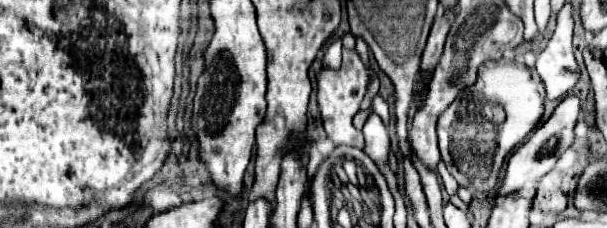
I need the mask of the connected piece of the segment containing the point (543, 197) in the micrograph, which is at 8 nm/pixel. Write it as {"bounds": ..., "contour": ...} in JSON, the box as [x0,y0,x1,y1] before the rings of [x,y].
{"bounds":[534,170,568,212],"contour":[[[554,170],[550,174],[546,174],[540,182],[538,182],[538,192],[534,198],[534,208],[538,210],[556,210],[556,212],[564,212],[568,206],[568,196],[566,192],[560,190],[562,178],[560,174]]]}

